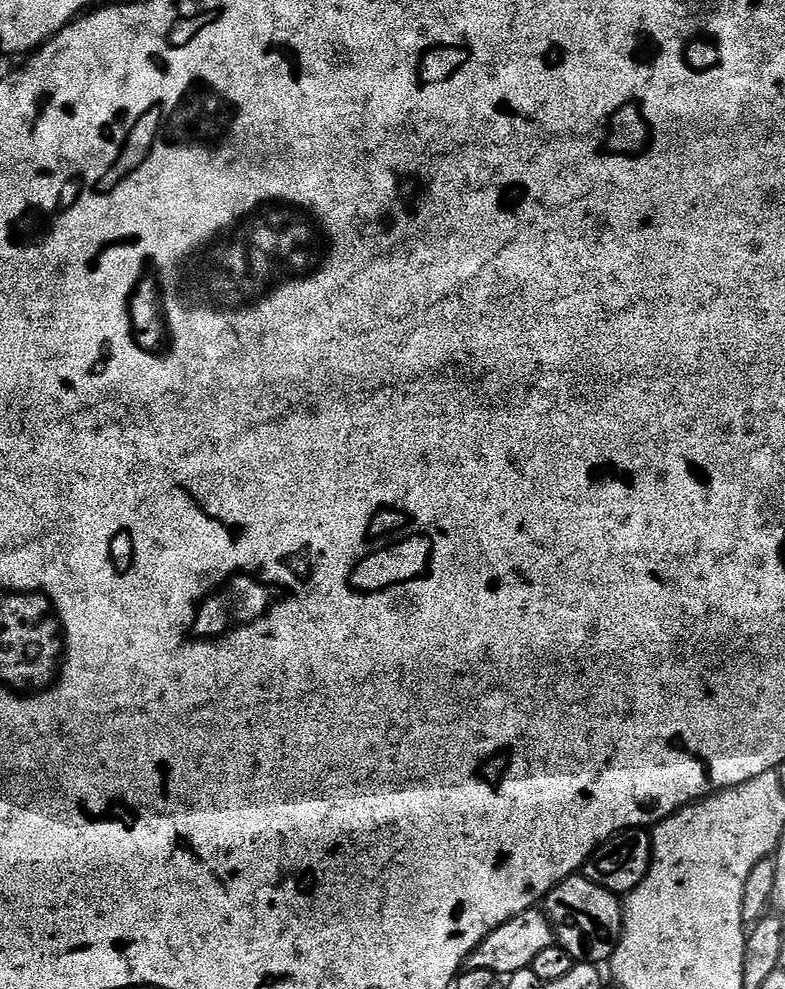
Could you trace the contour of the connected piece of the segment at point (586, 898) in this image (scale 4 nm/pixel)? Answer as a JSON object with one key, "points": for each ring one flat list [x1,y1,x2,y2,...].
{"points":[[583,874,568,876,544,897,542,910,556,933,556,943,571,954,573,961,597,966,603,965,603,960,611,961,624,925,624,909,617,893,590,882]]}

